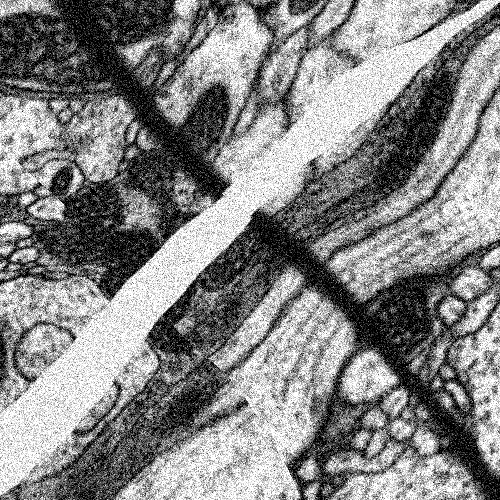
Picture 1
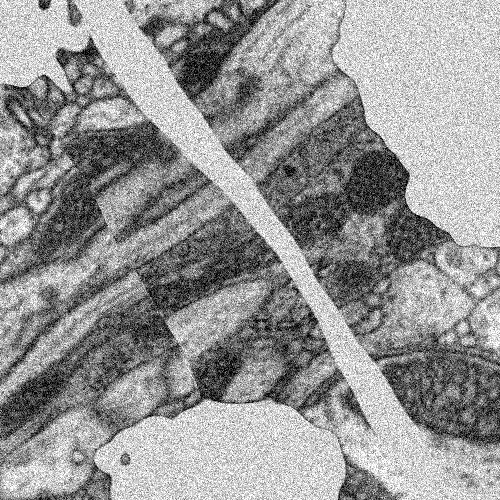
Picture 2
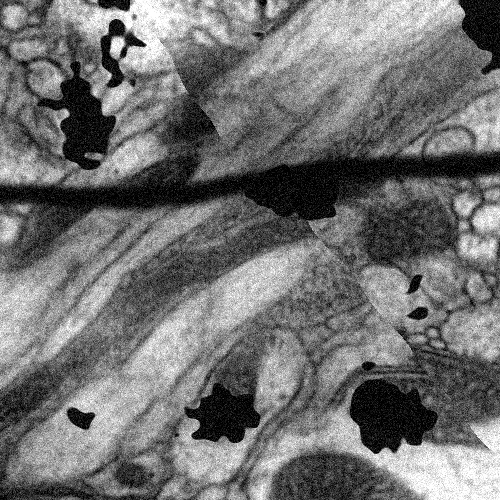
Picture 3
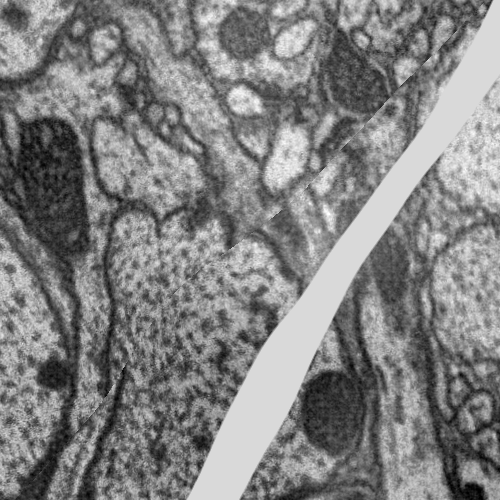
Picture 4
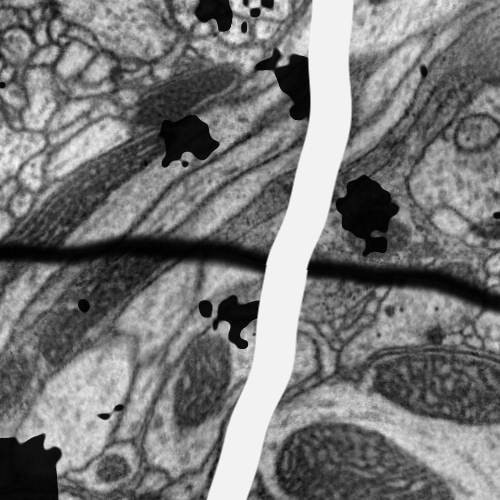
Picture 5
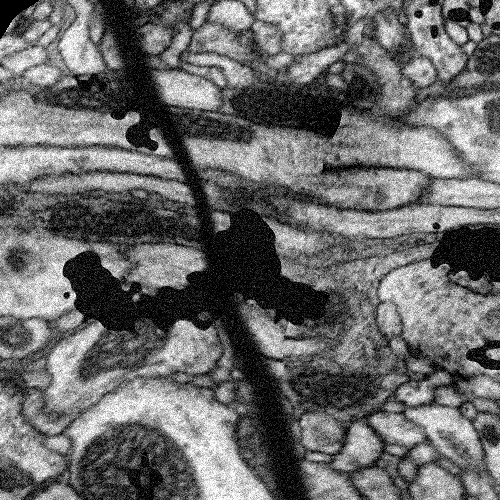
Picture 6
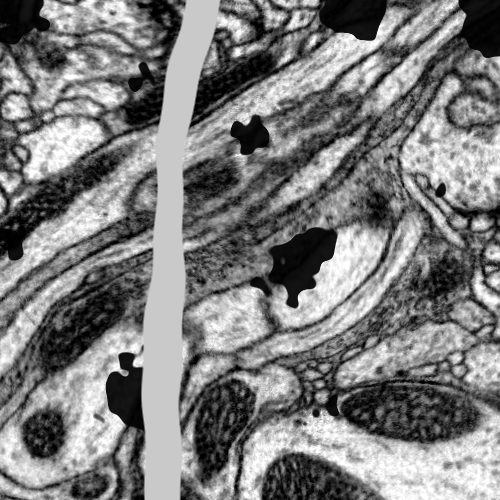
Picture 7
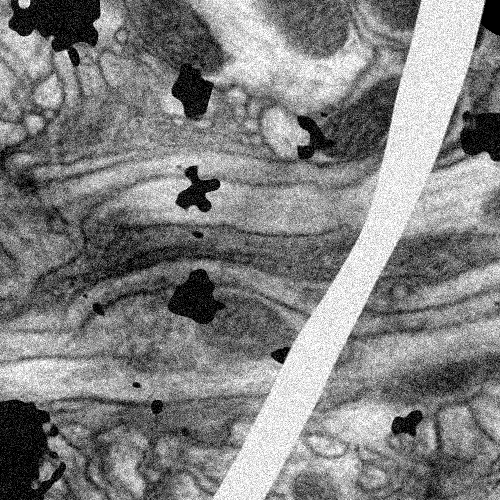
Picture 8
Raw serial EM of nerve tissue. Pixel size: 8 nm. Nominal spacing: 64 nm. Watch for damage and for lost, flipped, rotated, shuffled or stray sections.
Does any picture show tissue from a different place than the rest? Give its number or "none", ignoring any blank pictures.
4

